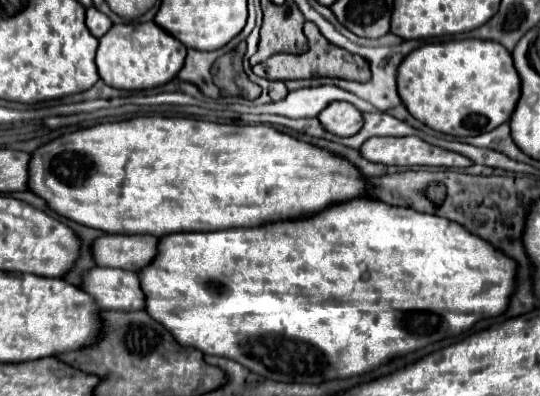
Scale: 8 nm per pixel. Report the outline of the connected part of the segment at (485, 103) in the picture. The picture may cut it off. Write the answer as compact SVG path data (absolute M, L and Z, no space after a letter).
M454 40L454 42L446 42L446 44L426 44L426 46L420 46L418 50L414 50L414 54L410 54L410 58L406 58L406 62L402 62L402 66L398 68L398 94L402 94L402 102L404 106L408 108L408 112L424 122L426 126L430 126L432 130L438 130L438 132L444 132L444 134L452 134L452 136L476 136L476 134L484 134L484 132L490 132L494 128L498 128L502 122L508 122L514 108L516 108L516 102L520 98L520 76L514 68L514 62L512 62L512 54L498 42L492 42L492 40Z

